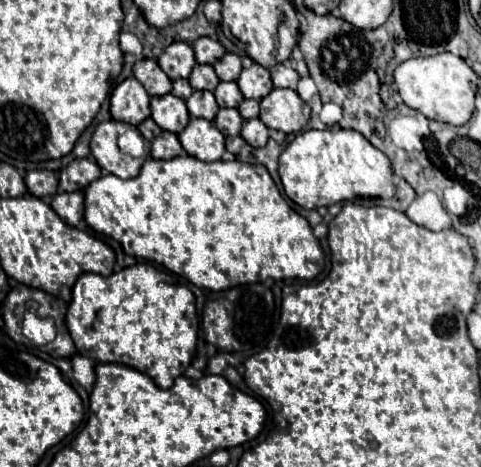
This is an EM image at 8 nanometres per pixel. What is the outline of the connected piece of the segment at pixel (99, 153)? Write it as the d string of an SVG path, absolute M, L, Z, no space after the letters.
M109 120L101 122L91 138L91 154L95 156L97 164L103 172L115 174L119 178L135 178L143 166L143 162L149 158L149 142L145 144L145 154L139 158L133 158L129 154L123 154L117 146L117 138L121 132L125 132L129 124Z

